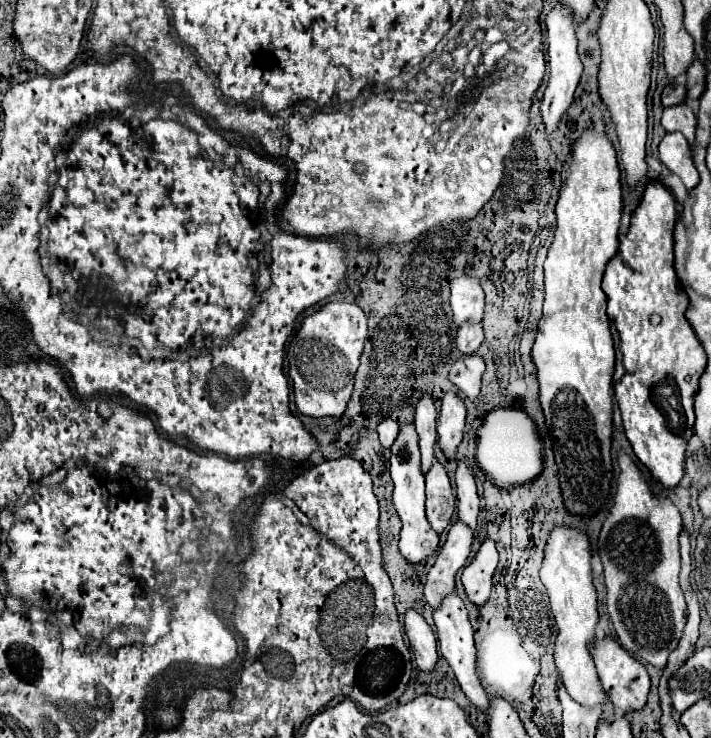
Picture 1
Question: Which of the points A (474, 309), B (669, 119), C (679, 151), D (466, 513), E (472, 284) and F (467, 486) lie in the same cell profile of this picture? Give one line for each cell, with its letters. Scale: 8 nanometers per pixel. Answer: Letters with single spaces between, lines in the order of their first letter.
A E
B
C
D F

